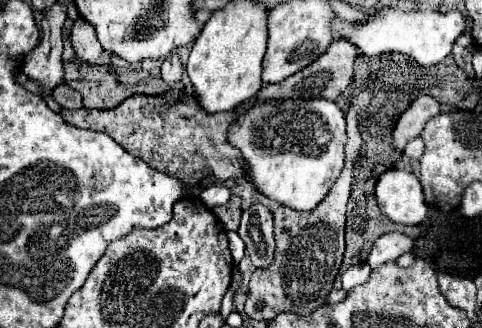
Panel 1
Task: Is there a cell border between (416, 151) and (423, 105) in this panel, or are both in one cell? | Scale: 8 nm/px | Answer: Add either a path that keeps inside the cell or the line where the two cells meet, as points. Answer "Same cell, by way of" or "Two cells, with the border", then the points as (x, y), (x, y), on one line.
Two cells, with the border (402, 152), (404, 151), (406, 144), (410, 140), (419, 137)

